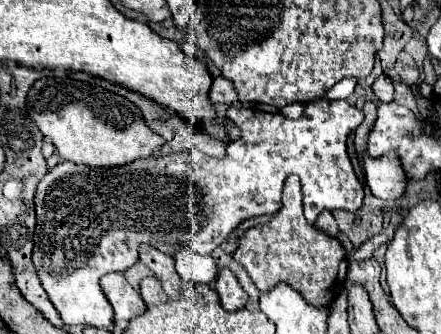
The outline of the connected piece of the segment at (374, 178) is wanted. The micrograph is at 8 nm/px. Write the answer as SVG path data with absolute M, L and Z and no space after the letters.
M364 150L364 174L366 182L376 198L394 200L400 198L408 188L408 176L404 172L402 160L396 150L384 152L382 156L374 158Z

